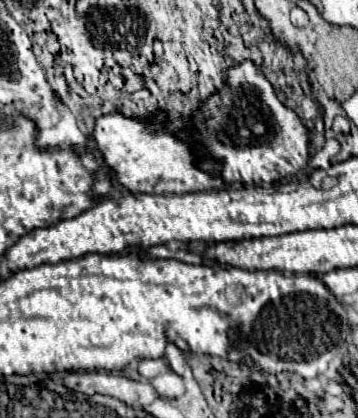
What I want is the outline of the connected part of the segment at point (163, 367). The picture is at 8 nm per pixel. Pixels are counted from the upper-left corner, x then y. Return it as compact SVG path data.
M140 359L136 365L140 377L144 379L154 379L160 373L168 371L168 363L164 359Z

